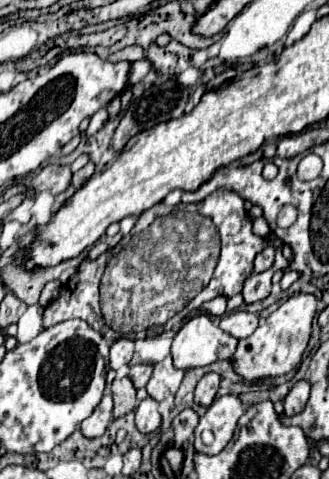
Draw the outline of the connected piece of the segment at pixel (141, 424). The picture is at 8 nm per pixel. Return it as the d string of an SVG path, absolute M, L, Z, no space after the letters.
M146 397L136 409L136 427L140 433L152 433L160 427L162 417L158 413L158 403L152 397Z

